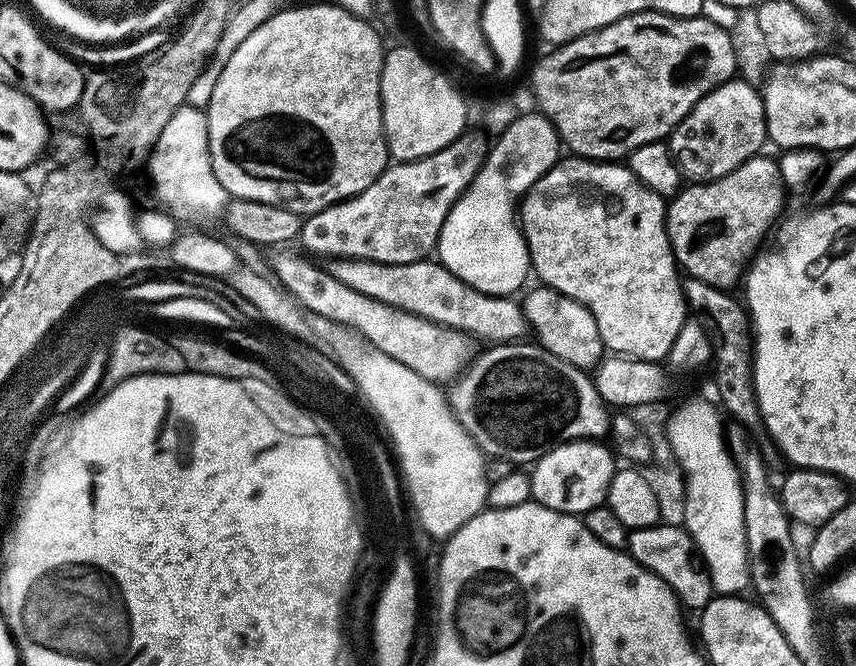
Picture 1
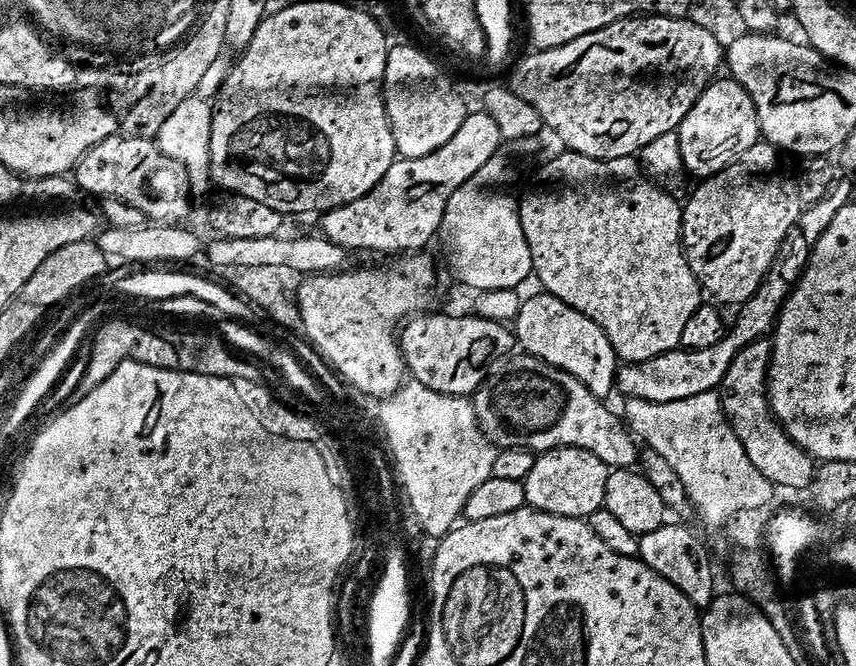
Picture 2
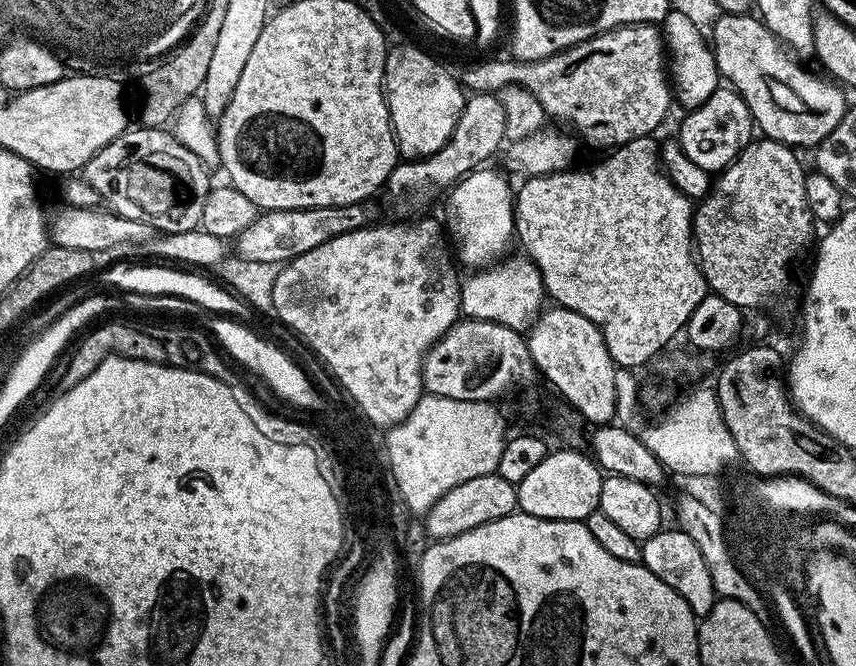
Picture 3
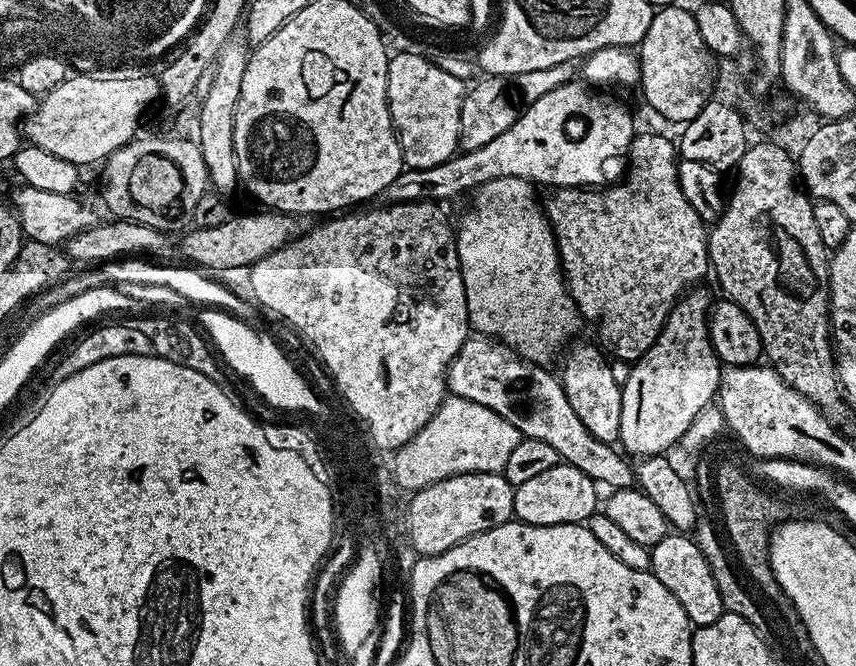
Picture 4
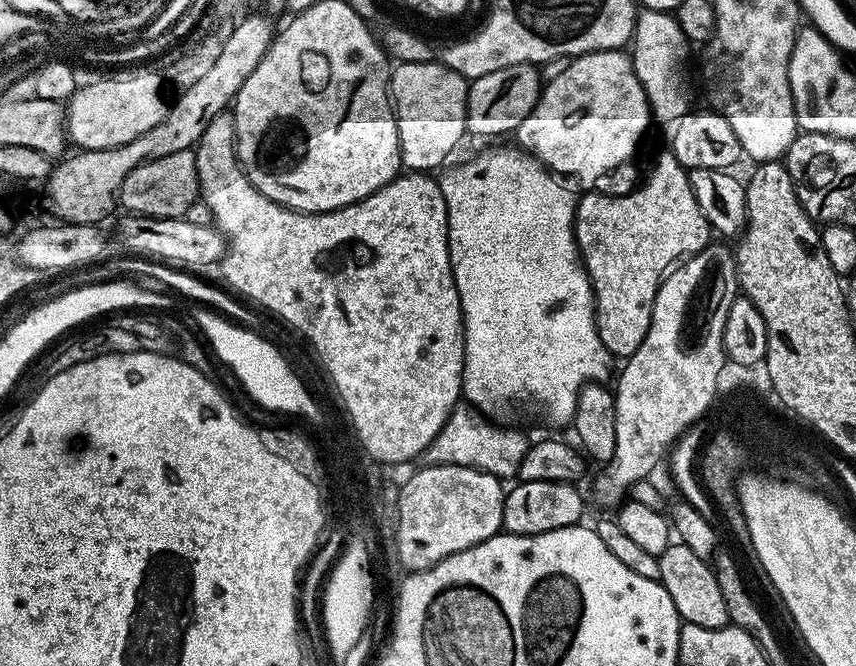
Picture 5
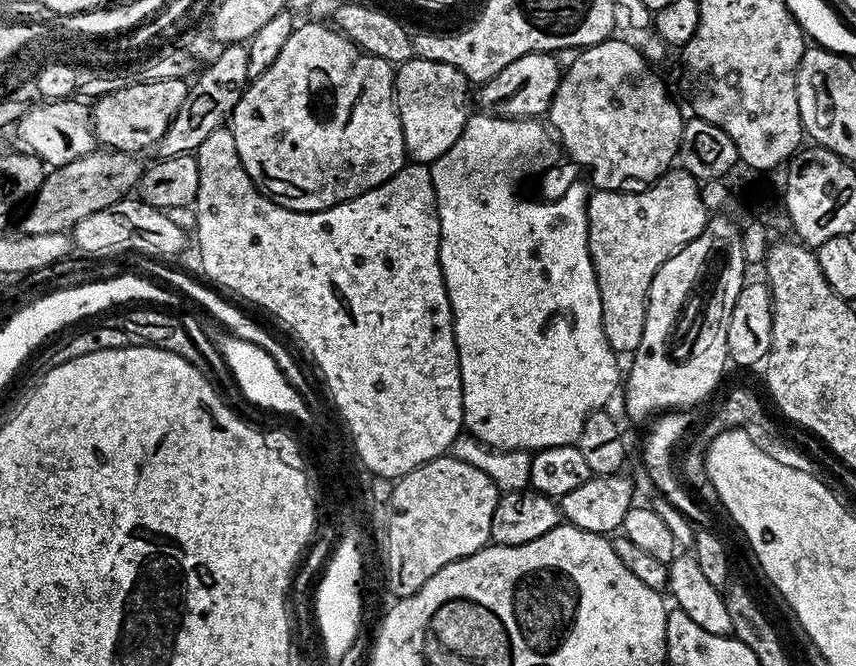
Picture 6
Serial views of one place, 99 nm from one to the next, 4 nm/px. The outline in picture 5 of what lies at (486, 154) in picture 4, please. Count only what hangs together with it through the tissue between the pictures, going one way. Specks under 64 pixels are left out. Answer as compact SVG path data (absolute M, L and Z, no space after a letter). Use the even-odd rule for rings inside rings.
M611 48L601 52L584 52L565 64L568 65L549 84L547 81L541 87L534 110L515 130L515 143L561 177L577 176L580 180L596 180L614 171L635 154L650 121L647 96L627 51Z

